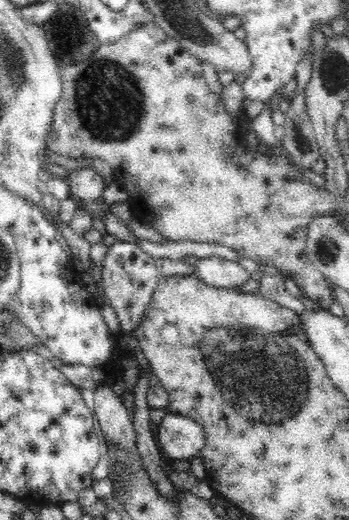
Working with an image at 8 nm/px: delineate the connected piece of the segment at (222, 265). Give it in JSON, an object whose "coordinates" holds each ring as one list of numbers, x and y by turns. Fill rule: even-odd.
{"coordinates":[[218,257,202,258,194,265,194,267,195,272,192,273,192,275,196,275,196,277,201,281,204,281,204,283,216,288,236,289,238,286,242,286,244,282,252,280,252,273,242,267,238,261,232,262]]}

